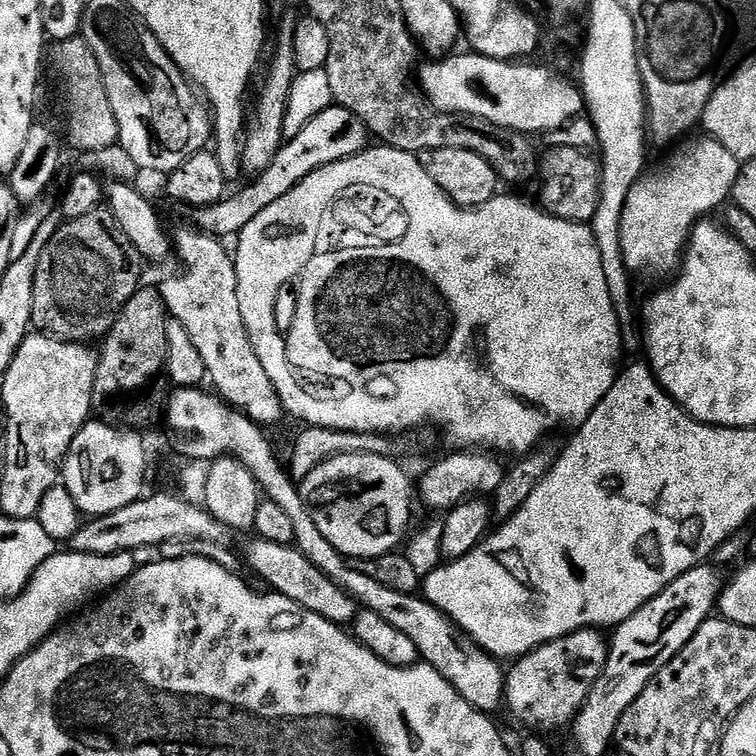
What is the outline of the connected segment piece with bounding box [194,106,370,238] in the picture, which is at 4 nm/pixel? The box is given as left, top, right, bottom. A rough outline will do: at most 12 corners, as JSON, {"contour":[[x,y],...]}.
{"contour":[[326,108],[285,139],[258,181],[207,204],[195,227],[235,237],[314,170],[369,147],[350,110]]}

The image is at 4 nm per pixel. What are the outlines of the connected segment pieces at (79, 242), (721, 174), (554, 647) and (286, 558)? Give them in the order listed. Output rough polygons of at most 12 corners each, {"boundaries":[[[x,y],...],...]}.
{"boundaries":[[[107,210],[57,227],[32,328],[99,341],[146,261]],[[681,143],[622,206],[629,273],[681,267],[741,161]],[[583,628],[507,669],[509,714],[528,728],[575,721],[606,666]],[[252,538],[249,566],[271,591],[348,626],[353,596],[292,544]]]}

